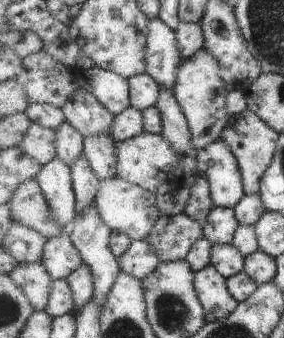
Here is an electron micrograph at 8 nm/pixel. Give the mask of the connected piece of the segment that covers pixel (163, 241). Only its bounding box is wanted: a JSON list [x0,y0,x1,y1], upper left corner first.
[148,212,205,262]

